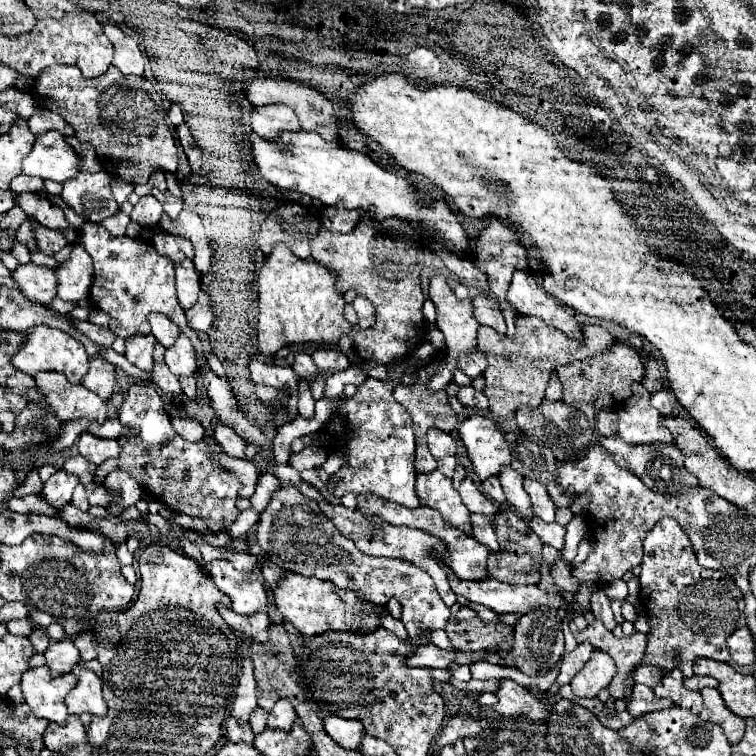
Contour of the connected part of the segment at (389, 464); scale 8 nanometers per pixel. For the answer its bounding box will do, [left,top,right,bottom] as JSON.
[325,359,419,507]

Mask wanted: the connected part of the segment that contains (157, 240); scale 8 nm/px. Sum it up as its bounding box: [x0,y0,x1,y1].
[151,231,193,263]

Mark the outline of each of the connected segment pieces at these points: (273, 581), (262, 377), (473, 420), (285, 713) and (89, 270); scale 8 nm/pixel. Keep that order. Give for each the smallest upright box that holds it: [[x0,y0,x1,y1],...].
[[261,561,381,637],[249,359,297,393],[457,415,511,481],[267,699,297,731],[55,239,93,303]]

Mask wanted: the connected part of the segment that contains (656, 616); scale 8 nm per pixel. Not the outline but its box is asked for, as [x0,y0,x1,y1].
[639,517,747,677]

